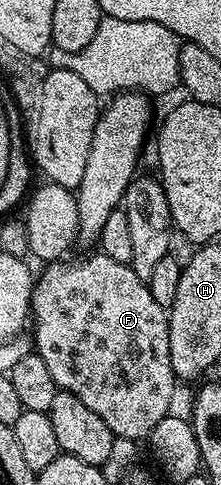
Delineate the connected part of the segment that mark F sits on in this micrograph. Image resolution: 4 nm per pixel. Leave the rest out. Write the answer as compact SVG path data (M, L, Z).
M94 252L90 258L81 258L78 262L69 262L70 260L58 260L50 262L44 267L45 271L39 274L33 288L33 301L31 303L31 342L35 347L35 352L43 356L47 368L51 372L51 377L55 379L58 390L66 390L68 394L74 394L118 439L121 438L141 438L148 439L149 433L165 417L171 414L169 405L173 402L173 385L175 379L173 369L171 368L171 356L169 355L169 316L166 307L155 304L155 298L151 296L146 279L135 276L133 267L127 262L111 260L111 256L100 252Z

